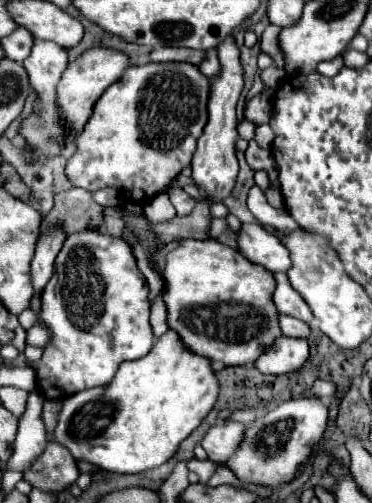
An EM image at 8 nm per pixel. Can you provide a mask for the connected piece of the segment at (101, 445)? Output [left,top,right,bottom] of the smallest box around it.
[52,330,218,474]

